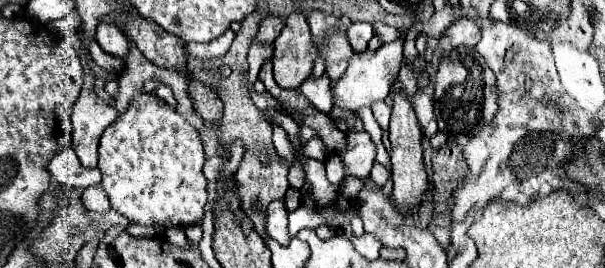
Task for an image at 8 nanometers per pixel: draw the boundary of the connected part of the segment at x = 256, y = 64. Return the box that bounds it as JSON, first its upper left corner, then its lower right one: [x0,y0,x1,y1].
[247,43,275,83]

